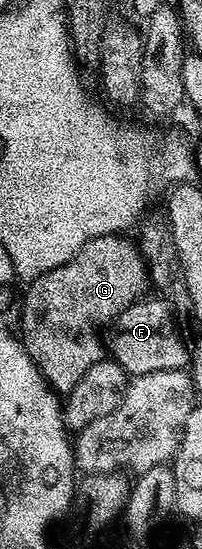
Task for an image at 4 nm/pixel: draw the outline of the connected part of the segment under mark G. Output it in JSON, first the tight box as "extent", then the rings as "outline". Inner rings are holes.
{"extent":[18,233,149,393],"outline":[[[116,233],[89,241],[65,265],[49,269],[49,273],[41,273],[41,277],[30,280],[26,284],[27,292],[24,295],[22,292],[18,308],[18,334],[23,340],[23,348],[56,393],[71,391],[91,366],[105,358],[105,339],[99,336],[99,330],[102,327],[104,330],[128,305],[144,298],[146,291],[143,290],[149,287],[147,261],[143,252],[127,237],[126,234]]]}

